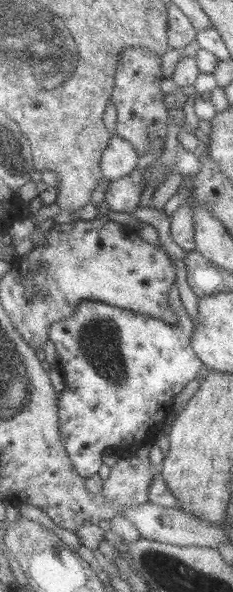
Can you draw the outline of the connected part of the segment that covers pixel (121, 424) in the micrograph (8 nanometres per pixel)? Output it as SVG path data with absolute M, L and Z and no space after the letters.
M173 287L173 289L170 289L169 291L169 305L171 305L171 309L179 315L179 322L177 322L177 324L169 324L147 314L137 313L128 309L109 305L102 301L83 300L78 305L78 308L73 315L55 322L50 327L50 340L55 344L59 353L59 364L57 368L65 378L64 389L59 393L60 397L58 398L61 439L63 440L65 451L67 451L67 455L69 456L75 471L81 477L88 478L100 472L100 469L105 465L103 463L103 451L105 451L107 447L124 450L131 447L139 448L148 443L155 442L157 435L166 429L167 425L165 422L173 414L175 395L181 393L185 385L197 377L197 373L203 372L205 366L200 361L199 357L197 357L191 343L191 336L193 335L194 330L193 321L189 314L187 314L183 302L181 302L177 287Z

